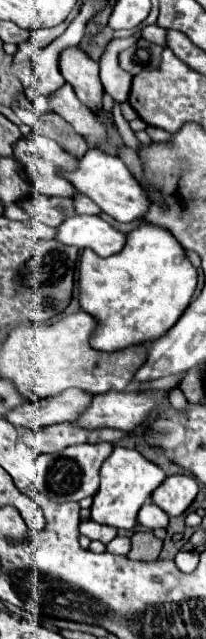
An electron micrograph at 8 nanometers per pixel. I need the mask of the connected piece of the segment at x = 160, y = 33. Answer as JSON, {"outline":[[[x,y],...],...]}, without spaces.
{"outline":[[[148,25],[142,29],[142,37],[148,39],[150,43],[158,43],[160,47],[168,47],[166,43],[166,29],[158,27],[158,25]]]}

